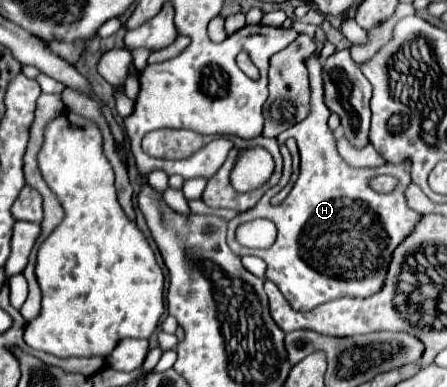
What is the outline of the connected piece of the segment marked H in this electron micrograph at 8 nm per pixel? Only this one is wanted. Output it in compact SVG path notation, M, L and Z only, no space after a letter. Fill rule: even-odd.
M319 53L307 59L311 83L311 113L285 133L297 141L301 155L301 173L289 197L273 207L263 197L253 209L239 213L229 221L227 245L239 257L255 255L267 263L265 279L273 281L295 311L309 311L325 301L339 297L371 297L381 291L391 255L407 235L417 227L421 213L407 205L405 189L411 183L411 163L385 163L381 167L351 167L337 153L337 141L327 127L331 111L323 103L321 59ZM375 175L393 175L399 179L397 189L389 195L375 193L367 181ZM265 217L275 223L277 239L271 249L247 249L235 241L235 229L251 219Z

